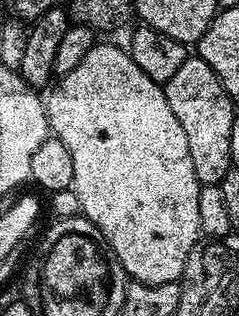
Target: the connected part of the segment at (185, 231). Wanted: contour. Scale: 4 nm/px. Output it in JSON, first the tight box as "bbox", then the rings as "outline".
{"bbox":[46,43,202,285],"outline":[[[97,43],[92,46],[90,51],[86,51],[86,59],[82,59],[82,63],[78,63],[78,67],[74,67],[74,71],[63,74],[63,76],[51,86],[51,89],[52,94],[50,94],[49,97],[46,97],[48,128],[54,136],[59,139],[59,141],[66,143],[66,151],[70,151],[70,159],[74,159],[74,179],[72,180],[72,188],[75,189],[76,194],[78,195],[81,214],[87,217],[89,221],[95,223],[98,227],[98,231],[102,231],[102,235],[108,241],[108,248],[111,249],[112,256],[122,263],[125,274],[127,274],[131,280],[140,281],[144,285],[170,285],[179,282],[184,276],[186,259],[190,255],[190,251],[196,244],[198,244],[202,237],[202,234],[200,234],[200,192],[202,192],[202,186],[200,180],[194,175],[194,162],[190,159],[190,146],[186,143],[186,131],[182,131],[182,123],[178,123],[178,119],[174,119],[174,111],[170,111],[170,103],[166,103],[166,95],[164,94],[163,88],[157,85],[154,79],[150,79],[150,75],[146,75],[142,71],[142,67],[138,67],[138,63],[134,63],[134,59],[127,51],[121,48],[121,46],[119,49],[116,45],[103,45],[103,43]]]}

